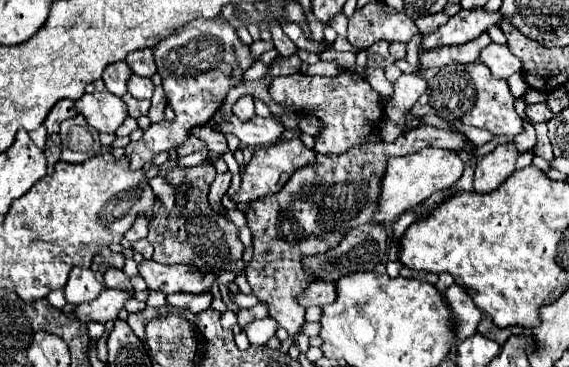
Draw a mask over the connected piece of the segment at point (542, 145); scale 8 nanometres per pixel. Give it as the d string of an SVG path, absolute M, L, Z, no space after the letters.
M547 123L535 125L535 131L537 131L537 145L535 145L533 151L537 155L541 155L545 161L551 161L553 151L551 151L551 143L549 143L549 137L547 137Z

